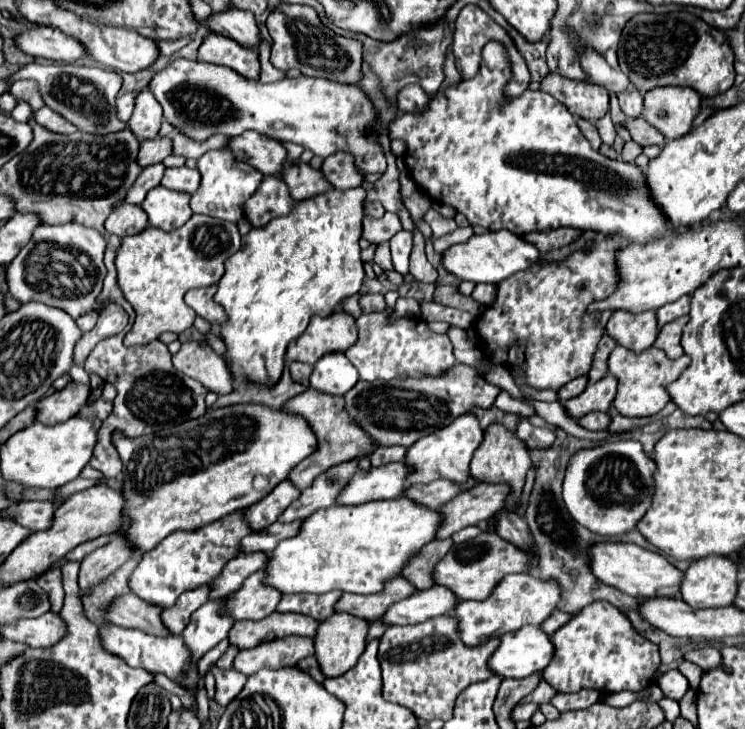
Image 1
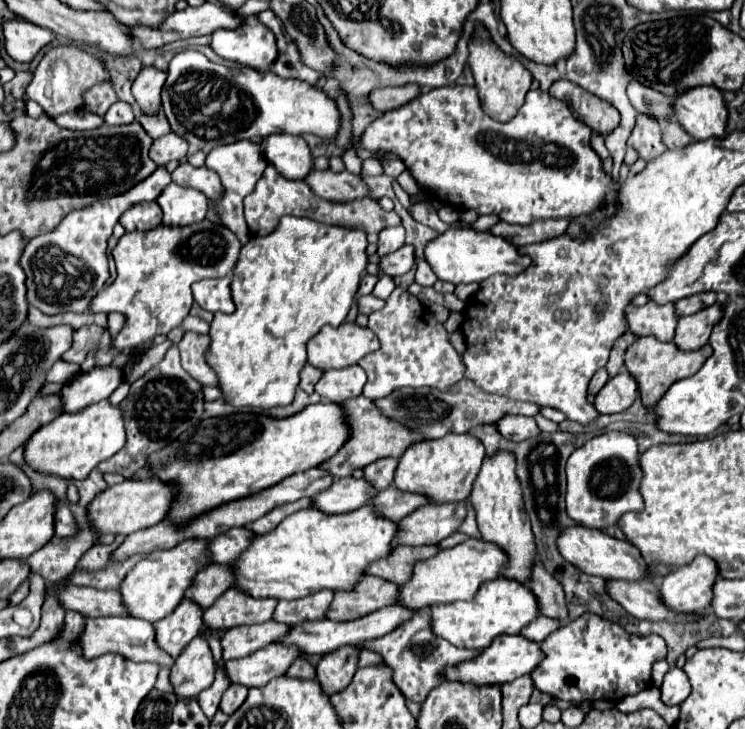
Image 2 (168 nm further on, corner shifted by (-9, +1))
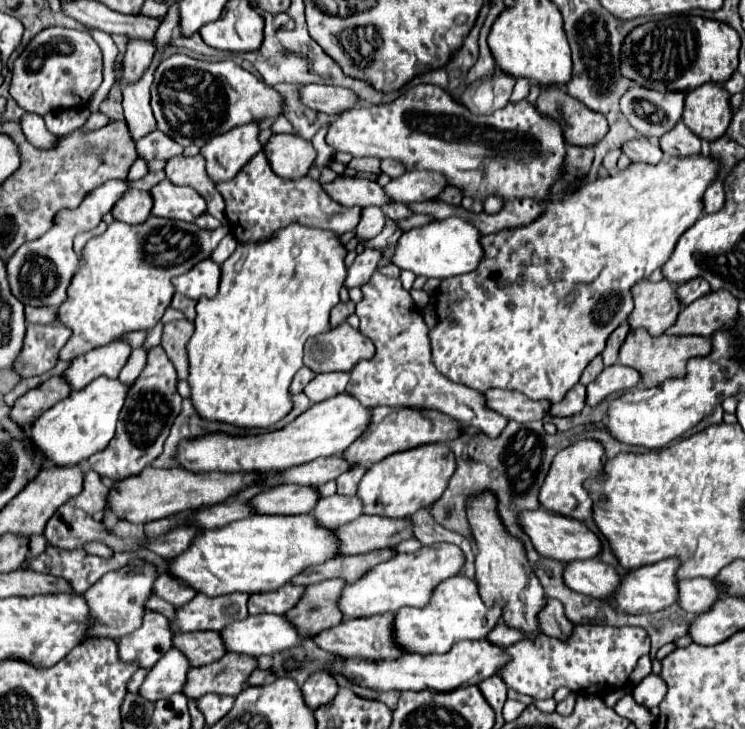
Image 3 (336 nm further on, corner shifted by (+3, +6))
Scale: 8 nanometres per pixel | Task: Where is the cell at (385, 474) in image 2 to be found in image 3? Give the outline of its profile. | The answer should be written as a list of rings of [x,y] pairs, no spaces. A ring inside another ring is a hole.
[[[356,465],[356,467],[352,467],[350,471],[346,471],[344,475],[340,475],[338,479],[336,479],[336,493],[338,495],[356,495],[356,489],[358,489],[358,483],[360,483],[360,479],[362,479],[362,475],[366,473],[366,467],[362,467],[362,465]]]

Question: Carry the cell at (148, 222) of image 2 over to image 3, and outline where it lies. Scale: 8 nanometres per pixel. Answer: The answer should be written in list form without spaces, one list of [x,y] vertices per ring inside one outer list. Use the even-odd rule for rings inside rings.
[[[128,189],[114,205],[112,215],[118,221],[136,225],[144,223],[150,217],[152,211],[152,195],[148,191],[138,191],[138,189]]]

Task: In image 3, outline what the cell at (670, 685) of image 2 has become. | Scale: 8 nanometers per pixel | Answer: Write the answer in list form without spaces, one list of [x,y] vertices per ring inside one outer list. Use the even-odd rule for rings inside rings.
[[[648,675],[636,687],[632,687],[634,701],[638,705],[644,705],[646,709],[658,707],[664,695],[666,695],[666,683],[658,675]]]

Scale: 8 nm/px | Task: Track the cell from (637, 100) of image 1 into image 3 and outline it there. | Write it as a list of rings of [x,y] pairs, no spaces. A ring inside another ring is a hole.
[[[638,137],[634,141],[624,143],[622,151],[632,159],[632,163],[648,163],[656,165],[662,161],[662,151],[660,145],[654,141],[648,141],[646,137]]]

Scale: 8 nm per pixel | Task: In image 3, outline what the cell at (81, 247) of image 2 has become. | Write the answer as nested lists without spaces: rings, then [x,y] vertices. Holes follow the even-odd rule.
[[[108,181],[102,187],[96,187],[96,191],[90,191],[84,197],[78,209],[60,211],[60,215],[56,215],[54,219],[54,227],[48,233],[44,233],[36,241],[24,243],[6,263],[12,295],[24,305],[58,309],[60,303],[66,299],[66,289],[78,267],[78,255],[72,249],[72,239],[82,231],[94,229],[102,221],[102,217],[114,207],[114,203],[122,197],[124,191],[128,191],[128,181]]]

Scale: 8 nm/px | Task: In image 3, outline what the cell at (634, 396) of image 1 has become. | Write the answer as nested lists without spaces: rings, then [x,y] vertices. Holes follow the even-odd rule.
[[[632,329],[620,347],[620,363],[630,365],[642,375],[642,385],[644,387],[658,387],[664,383],[668,377],[680,377],[686,375],[686,363],[692,357],[704,357],[712,349],[710,339],[706,337],[676,337],[676,335],[666,335],[662,333],[660,337],[648,335],[644,329]]]

